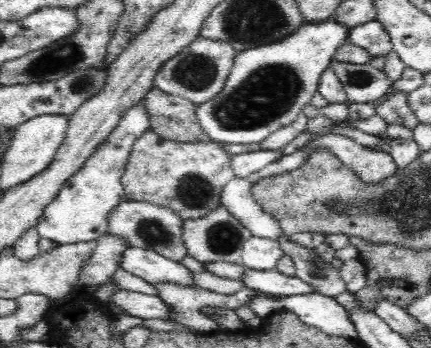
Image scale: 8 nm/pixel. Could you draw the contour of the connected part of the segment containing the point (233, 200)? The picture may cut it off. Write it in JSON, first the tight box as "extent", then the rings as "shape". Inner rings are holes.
{"extent":[220,177,283,241],"shape":[[[235,177],[224,189],[220,198],[221,206],[226,207],[240,223],[250,231],[251,236],[272,238],[278,241],[283,236],[276,218],[265,212],[252,195],[252,183]]]}

